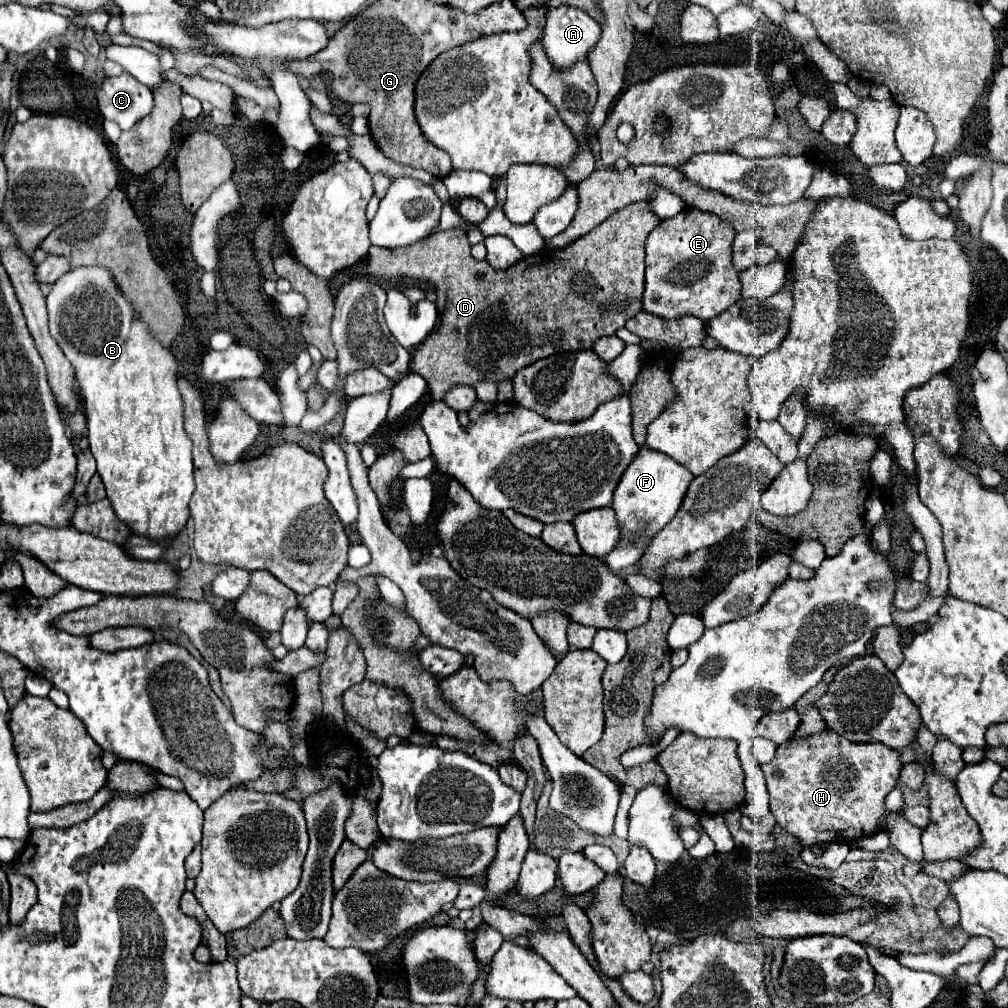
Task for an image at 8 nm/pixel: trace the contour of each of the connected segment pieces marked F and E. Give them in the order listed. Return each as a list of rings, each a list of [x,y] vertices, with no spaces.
[[[647,445],[639,447],[639,453],[635,455],[633,463],[629,463],[617,483],[617,489],[613,491],[611,509],[617,515],[621,535],[615,549],[603,557],[603,563],[611,571],[617,573],[619,569],[631,567],[641,559],[655,533],[659,533],[675,517],[689,487],[689,481],[693,481],[693,475],[683,465],[675,463],[669,455],[649,449]]]
[[[687,207],[685,211],[677,213],[671,219],[663,219],[649,233],[647,243],[645,243],[647,283],[645,283],[645,295],[643,295],[643,309],[663,319],[679,319],[685,315],[693,315],[701,321],[709,321],[711,317],[719,315],[721,311],[737,303],[741,299],[741,293],[739,293],[741,281],[739,281],[739,273],[733,271],[733,263],[729,259],[735,233],[737,231],[721,217],[707,211],[693,209],[693,207]]]

